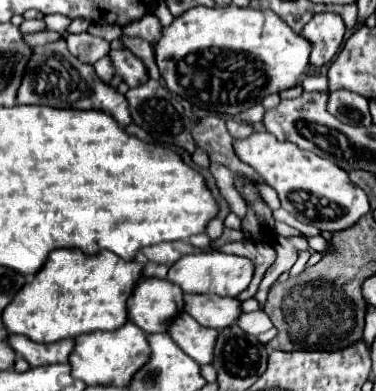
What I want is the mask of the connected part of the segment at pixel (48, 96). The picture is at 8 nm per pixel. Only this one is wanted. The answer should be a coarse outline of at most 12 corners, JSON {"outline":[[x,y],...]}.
{"outline":[[65,40],[31,48],[17,104],[93,108],[123,128],[127,98]]}

